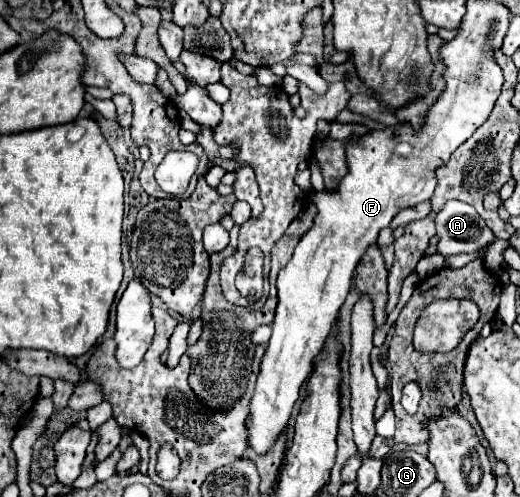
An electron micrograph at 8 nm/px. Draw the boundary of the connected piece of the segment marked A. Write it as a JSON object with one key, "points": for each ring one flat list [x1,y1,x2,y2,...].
{"points":[[447,201,445,207,435,217,435,227,437,227,437,237,439,237,437,251,441,255,443,253,475,253,483,247,489,247,495,241,495,235,479,217,475,207,461,201]]}

